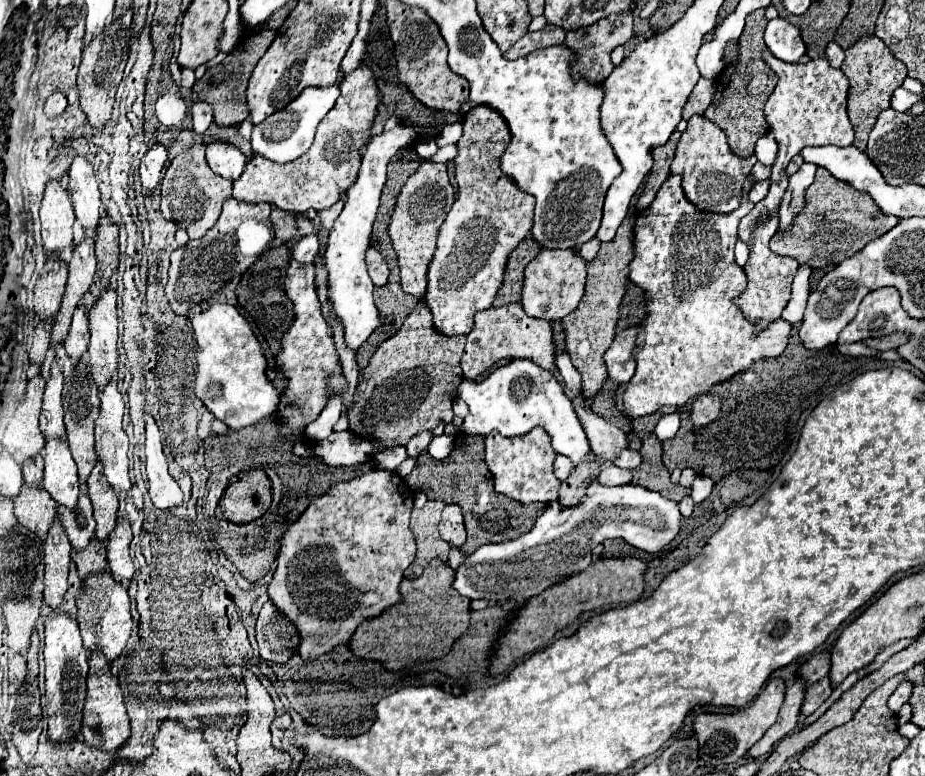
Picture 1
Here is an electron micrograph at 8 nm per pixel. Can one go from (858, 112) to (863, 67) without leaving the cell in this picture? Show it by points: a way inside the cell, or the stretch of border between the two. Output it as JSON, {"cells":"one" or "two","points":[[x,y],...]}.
{"cells":"one","points":[[858,89]]}

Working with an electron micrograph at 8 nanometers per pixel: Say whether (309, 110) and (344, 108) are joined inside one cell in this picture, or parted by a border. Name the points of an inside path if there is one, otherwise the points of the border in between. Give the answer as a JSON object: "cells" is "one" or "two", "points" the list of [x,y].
{"cells":"two","points":[[308,150],[313,145],[319,122],[325,118],[329,110],[335,107],[335,102],[337,102],[337,98],[340,96],[340,88],[337,84]]}

